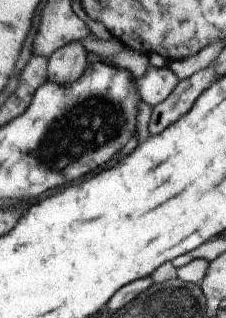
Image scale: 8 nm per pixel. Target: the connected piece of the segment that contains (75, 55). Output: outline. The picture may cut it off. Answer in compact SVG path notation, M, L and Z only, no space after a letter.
M81 42L67 44L49 58L49 82L75 84L85 76L91 62L93 56Z

